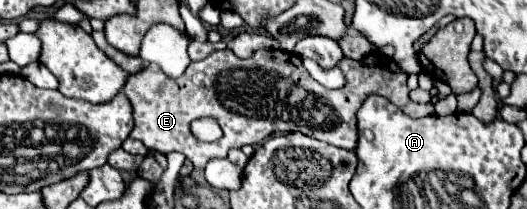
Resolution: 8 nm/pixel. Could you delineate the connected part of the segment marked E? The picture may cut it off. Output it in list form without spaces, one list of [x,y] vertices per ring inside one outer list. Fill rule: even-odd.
[[[230,49],[224,51],[212,51],[206,59],[202,61],[192,61],[188,69],[180,77],[168,77],[158,65],[146,65],[142,73],[130,75],[124,93],[132,101],[134,107],[134,129],[130,133],[132,139],[142,141],[150,151],[160,151],[160,153],[184,153],[196,169],[204,169],[206,163],[214,157],[226,157],[228,149],[232,147],[244,147],[244,145],[256,145],[270,137],[272,133],[292,133],[300,131],[308,137],[314,137],[318,141],[324,141],[334,147],[342,147],[348,151],[354,151],[358,145],[358,127],[356,127],[356,113],[362,107],[364,99],[368,95],[382,95],[388,101],[392,101],[396,107],[400,107],[406,115],[410,117],[424,117],[434,113],[432,103],[414,103],[410,101],[408,85],[406,79],[408,75],[388,57],[382,53],[374,51],[368,57],[354,61],[344,57],[337,65],[344,75],[346,75],[346,87],[342,89],[326,89],[320,83],[316,83],[308,71],[302,65],[302,59],[296,53],[288,51],[272,51],[272,49],[258,49],[252,53],[248,59],[236,57]],[[200,117],[212,117],[218,121],[222,129],[222,139],[218,139],[214,145],[204,145],[204,141],[196,139],[190,133],[190,123]]]

